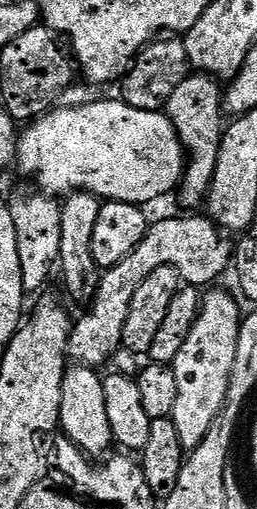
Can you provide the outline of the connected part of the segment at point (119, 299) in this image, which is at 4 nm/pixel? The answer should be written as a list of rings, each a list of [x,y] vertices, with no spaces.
[[[207,216],[166,218],[157,223],[155,221],[134,252],[126,256],[125,260],[103,271],[99,287],[88,308],[89,314],[73,323],[68,341],[69,359],[77,365],[98,368],[121,349],[122,331],[129,316],[130,301],[143,280],[158,268],[174,267],[180,274],[181,283],[201,288],[211,287],[211,282],[227,266],[229,269],[234,258],[233,243],[228,243],[223,237],[227,238],[220,227]]]

